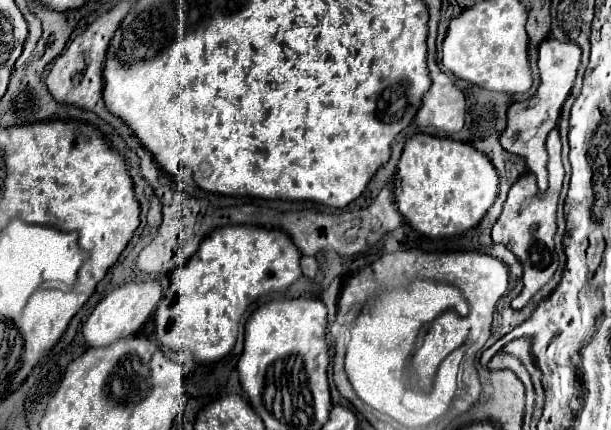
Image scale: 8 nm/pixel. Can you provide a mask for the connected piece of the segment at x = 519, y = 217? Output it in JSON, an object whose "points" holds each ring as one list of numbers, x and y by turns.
{"points":[[553,130,547,136,547,152,549,152,549,162,547,162,547,170,549,170,549,190,543,198,537,196,537,182,533,174,525,174,521,176,521,180,517,180,513,184,513,188,509,190,505,208,499,216,499,220,493,226,493,240,505,244,523,264,523,290,521,294,511,302,513,310,521,310,535,292,539,292,555,274,557,270,557,254,555,254,555,212,557,212,557,200,559,200,559,192,561,192,561,184,563,184,563,164,561,164,561,140,559,140,559,132]]}

